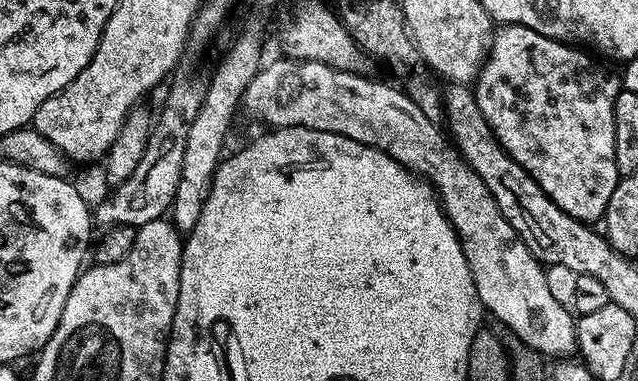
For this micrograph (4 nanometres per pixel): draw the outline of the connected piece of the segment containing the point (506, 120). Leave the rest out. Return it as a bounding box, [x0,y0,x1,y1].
[473,24,621,222]

